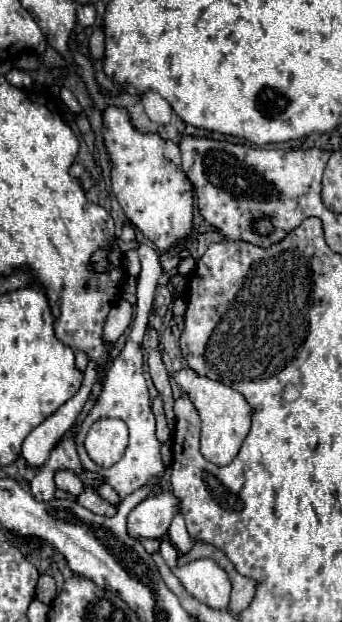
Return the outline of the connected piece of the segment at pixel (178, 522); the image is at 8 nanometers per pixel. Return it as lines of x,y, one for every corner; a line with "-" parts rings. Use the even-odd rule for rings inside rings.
176,515
170,529
168,529
168,539
170,543
180,551
180,553
188,553
192,549
192,541
190,541
190,535
186,531
186,525
184,525
184,517
182,515

